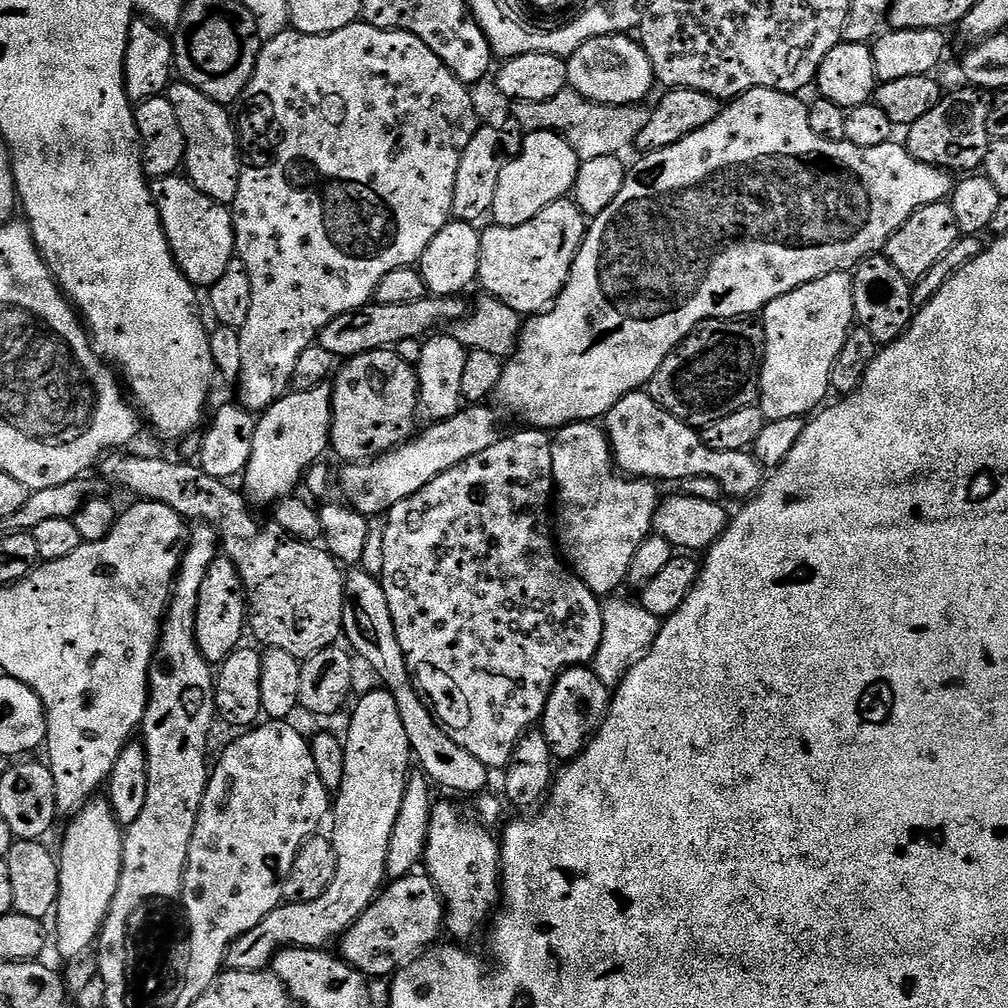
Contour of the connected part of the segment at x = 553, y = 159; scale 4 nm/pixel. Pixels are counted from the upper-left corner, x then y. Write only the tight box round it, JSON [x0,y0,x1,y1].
[490,131,580,226]

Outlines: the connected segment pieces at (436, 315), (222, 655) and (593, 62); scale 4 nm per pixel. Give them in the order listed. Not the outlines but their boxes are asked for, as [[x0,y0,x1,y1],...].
[[318,296,466,358],[198,555,248,666],[567,34,656,105]]

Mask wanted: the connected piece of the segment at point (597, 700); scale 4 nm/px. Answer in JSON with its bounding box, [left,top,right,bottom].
[542,666,612,761]

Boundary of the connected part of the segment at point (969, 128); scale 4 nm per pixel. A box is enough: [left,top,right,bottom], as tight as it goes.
[906,86,990,174]

